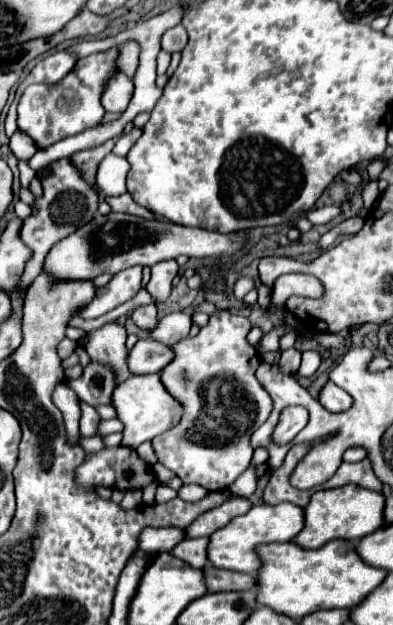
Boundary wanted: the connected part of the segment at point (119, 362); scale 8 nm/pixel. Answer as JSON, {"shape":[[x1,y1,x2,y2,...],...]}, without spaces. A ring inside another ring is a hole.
{"shape":[[109,322,103,328,89,332,89,342,85,344,85,350,93,362,111,366,117,384,131,376,127,368,129,350,125,348,125,338,127,338,125,328,115,322]]}

